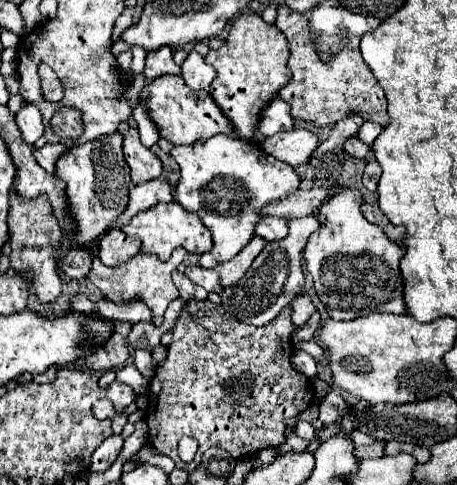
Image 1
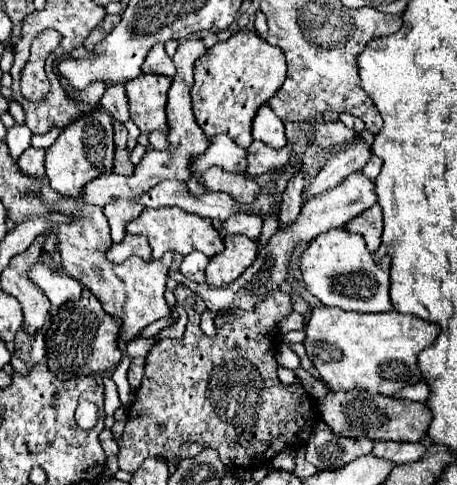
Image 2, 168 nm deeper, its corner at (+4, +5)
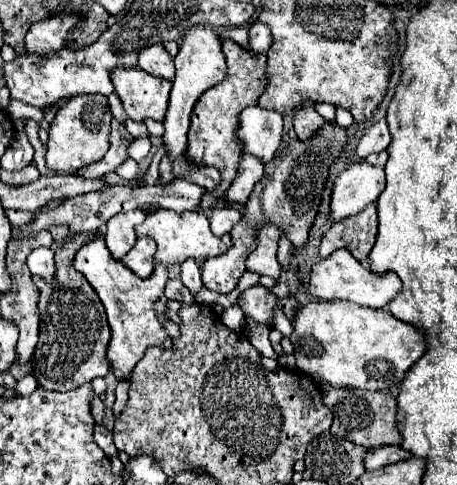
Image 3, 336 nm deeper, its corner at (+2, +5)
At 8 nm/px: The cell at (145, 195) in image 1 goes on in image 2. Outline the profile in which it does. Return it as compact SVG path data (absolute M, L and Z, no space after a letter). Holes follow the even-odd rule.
M115 199L113 203L105 205L103 213L105 213L107 221L109 221L113 243L121 243L121 239L125 237L127 223L137 219L141 211L143 211L141 205L137 205L135 201L125 201L125 199Z

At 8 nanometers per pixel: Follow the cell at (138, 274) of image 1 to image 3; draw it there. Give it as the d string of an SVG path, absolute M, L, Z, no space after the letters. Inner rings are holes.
M97 231L95 237L75 253L73 267L85 275L85 279L91 283L91 287L95 289L105 307L107 321L111 327L111 343L107 347L107 359L111 361L111 367L119 379L129 379L131 369L143 357L147 347L159 345L163 349L169 349L173 345L169 333L165 331L163 323L157 319L153 311L153 303L163 295L165 283L169 279L165 265L157 265L151 277L141 279L123 263L111 257L111 251L103 241L103 233Z

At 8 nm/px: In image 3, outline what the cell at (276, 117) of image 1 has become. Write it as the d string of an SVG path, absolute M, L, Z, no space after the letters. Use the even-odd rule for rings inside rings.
M259 105L243 109L239 115L239 139L243 153L251 153L261 161L271 161L281 145L283 117L273 109Z

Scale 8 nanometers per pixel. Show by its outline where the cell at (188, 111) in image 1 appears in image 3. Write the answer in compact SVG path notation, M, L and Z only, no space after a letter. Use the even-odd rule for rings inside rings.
M115 69L111 73L115 93L123 101L125 113L133 121L163 121L171 91L171 81L149 75L143 69Z

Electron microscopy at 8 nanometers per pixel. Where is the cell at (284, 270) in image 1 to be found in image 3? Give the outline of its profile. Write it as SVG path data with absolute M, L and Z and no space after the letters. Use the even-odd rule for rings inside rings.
M365 161L351 165L333 183L331 203L329 203L329 223L343 221L369 203L377 203L377 197L385 189L385 173L379 167L371 167Z

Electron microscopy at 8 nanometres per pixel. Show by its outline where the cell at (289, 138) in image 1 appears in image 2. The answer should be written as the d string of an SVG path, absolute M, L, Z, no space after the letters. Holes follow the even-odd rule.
M253 141L251 147L247 149L247 177L261 177L269 171L283 169L289 163L291 157L291 147L281 147L281 149L269 149L267 145L261 145L261 141Z

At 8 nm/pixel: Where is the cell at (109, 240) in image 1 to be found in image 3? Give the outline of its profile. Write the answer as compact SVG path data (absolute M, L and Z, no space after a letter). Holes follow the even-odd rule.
M141 237L133 245L133 249L121 259L121 263L127 265L139 277L149 277L155 269L153 255L155 255L155 241L151 237Z

